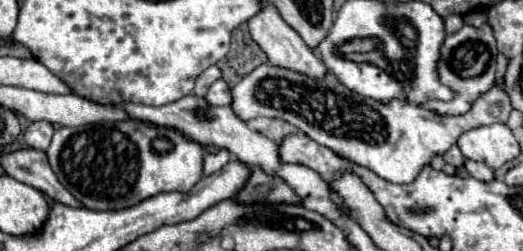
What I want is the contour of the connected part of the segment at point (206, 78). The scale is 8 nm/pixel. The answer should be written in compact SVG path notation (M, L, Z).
M216 65L208 67L206 71L202 71L202 73L198 75L198 79L196 79L194 95L198 95L198 97L204 97L204 95L206 95L206 91L208 91L208 87L210 87L210 85L212 85L216 79L220 79L220 69L218 69Z

